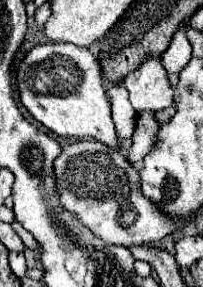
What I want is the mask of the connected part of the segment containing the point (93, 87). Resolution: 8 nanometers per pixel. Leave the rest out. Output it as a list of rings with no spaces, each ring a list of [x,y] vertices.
[[[45,43],[33,47],[17,69],[19,99],[25,109],[59,137],[97,139],[119,149],[119,137],[111,119],[111,103],[103,89],[103,75],[97,57],[85,47],[67,43]]]

